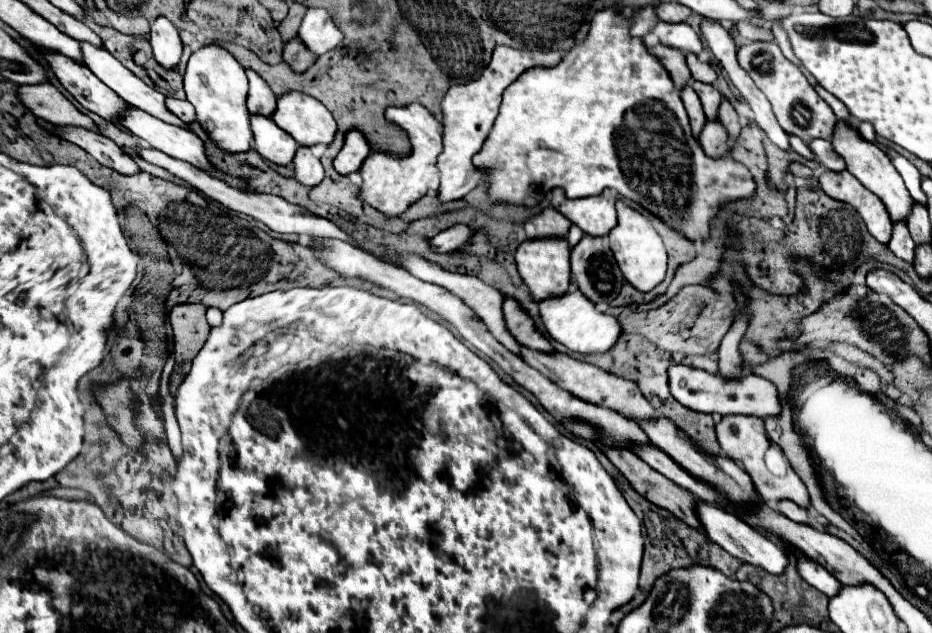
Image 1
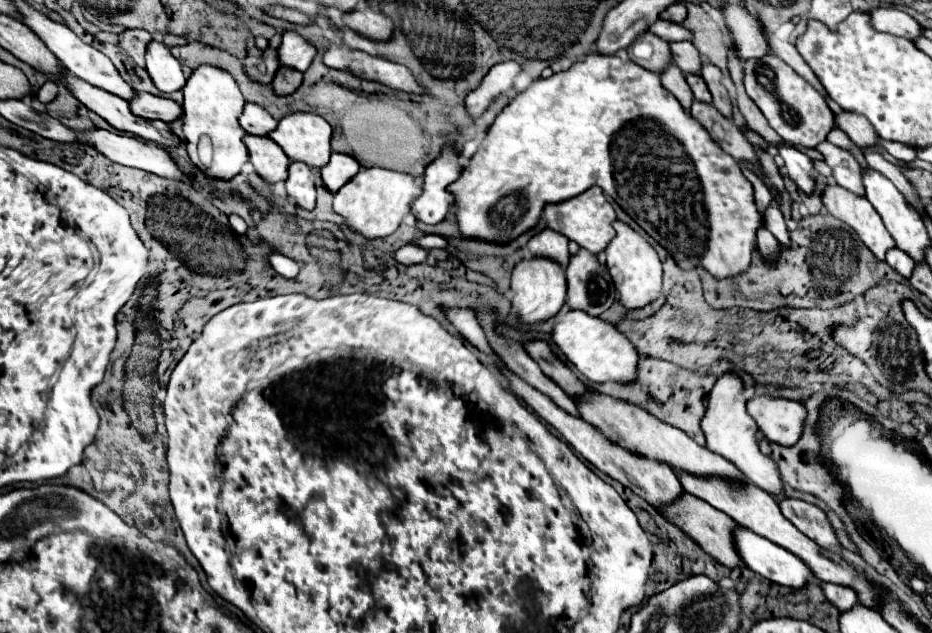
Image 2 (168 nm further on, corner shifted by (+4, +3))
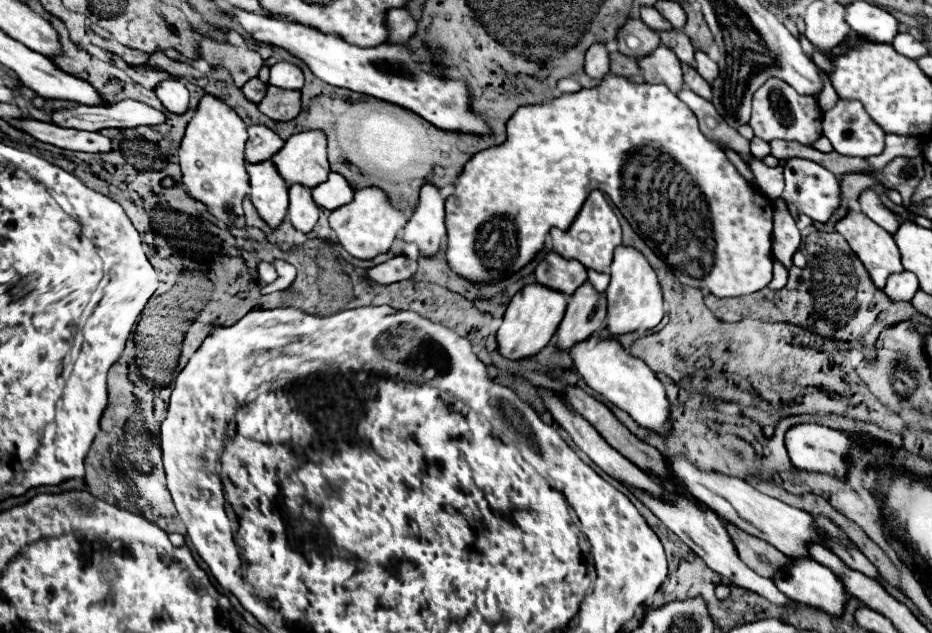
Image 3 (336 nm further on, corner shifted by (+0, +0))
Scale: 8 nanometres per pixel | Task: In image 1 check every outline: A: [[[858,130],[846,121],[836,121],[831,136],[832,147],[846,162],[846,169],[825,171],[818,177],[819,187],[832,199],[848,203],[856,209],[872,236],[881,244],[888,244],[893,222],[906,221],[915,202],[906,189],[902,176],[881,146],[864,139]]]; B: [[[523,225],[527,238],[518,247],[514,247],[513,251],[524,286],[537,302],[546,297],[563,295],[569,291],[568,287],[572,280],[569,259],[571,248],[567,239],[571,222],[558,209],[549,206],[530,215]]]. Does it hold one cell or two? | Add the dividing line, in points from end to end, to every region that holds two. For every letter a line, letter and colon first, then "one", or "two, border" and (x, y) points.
A: two, border (845, 169), (851, 172), (877, 196), (884, 205), (892, 222)
B: two, border (566, 237), (541, 236), (527, 238)

